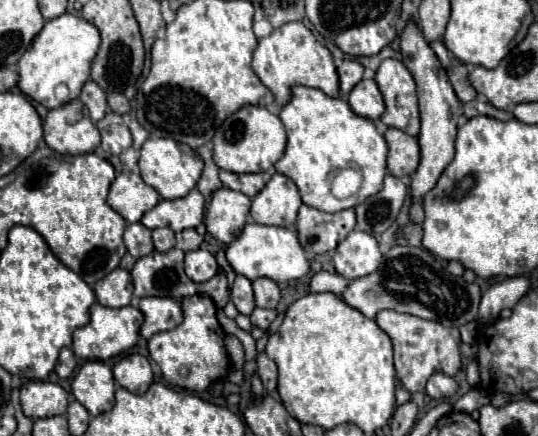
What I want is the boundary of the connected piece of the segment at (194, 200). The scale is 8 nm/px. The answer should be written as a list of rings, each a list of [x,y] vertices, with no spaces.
[[[194,188],[186,196],[176,198],[176,200],[160,200],[150,212],[142,216],[142,224],[150,230],[168,226],[174,232],[186,230],[186,228],[196,228],[204,220],[204,206],[206,200],[204,196]]]

